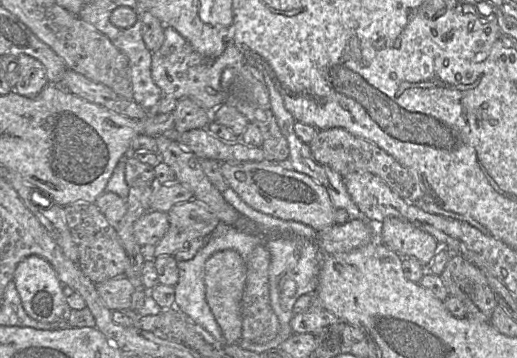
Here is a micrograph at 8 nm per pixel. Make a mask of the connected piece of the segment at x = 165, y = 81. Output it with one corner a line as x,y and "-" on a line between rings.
164,26
164,41
162,46
152,53
151,77
161,89
162,95
179,100
190,98
202,108
213,111
223,104
220,78
223,70
228,67
240,66
247,61
235,45
228,45
217,58
203,56
181,36
174,28

